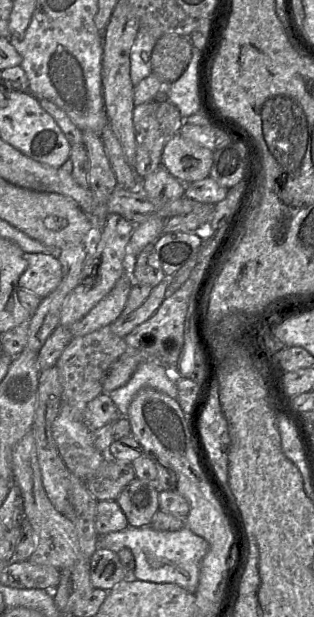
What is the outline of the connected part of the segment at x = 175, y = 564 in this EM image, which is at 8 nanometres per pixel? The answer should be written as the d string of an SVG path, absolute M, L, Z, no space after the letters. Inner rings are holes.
M150 526L131 527L98 537L98 549L119 552L128 548L135 558L133 577L154 583L174 583L194 594L200 576L200 564L209 550L209 543L184 526L177 531L158 531Z

